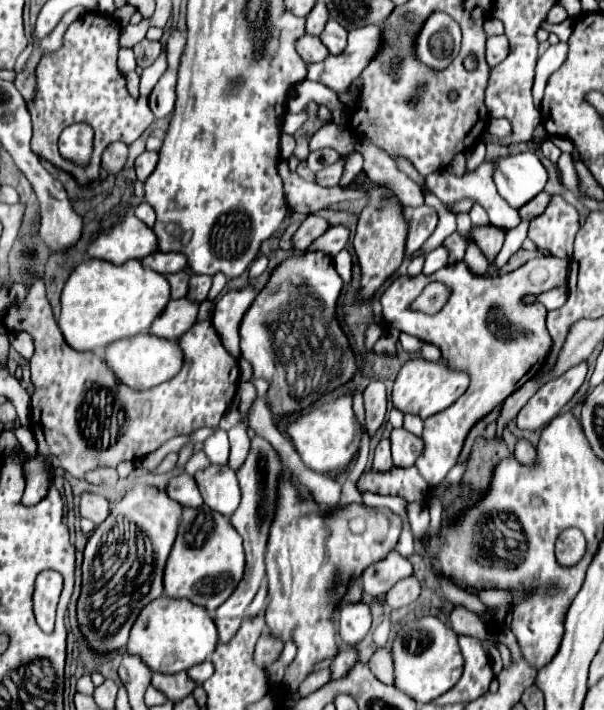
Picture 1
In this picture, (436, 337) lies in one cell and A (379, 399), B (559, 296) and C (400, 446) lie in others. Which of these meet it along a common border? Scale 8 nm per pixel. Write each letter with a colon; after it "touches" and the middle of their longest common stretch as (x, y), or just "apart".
A: apart
B: touches (553, 287)
C: touches (422, 450)

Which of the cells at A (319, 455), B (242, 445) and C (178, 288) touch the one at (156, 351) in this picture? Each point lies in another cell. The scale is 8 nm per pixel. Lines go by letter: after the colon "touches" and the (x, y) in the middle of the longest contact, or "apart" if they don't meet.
A: apart
B: apart
C: apart

